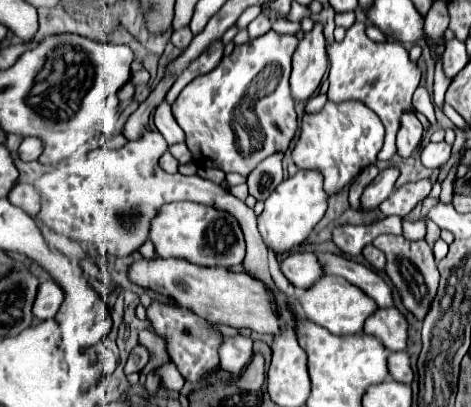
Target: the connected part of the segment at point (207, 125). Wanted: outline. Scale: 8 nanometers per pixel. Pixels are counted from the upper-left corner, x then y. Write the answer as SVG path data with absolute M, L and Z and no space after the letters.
M268 31L266 35L248 41L246 45L236 45L234 51L224 57L216 69L206 75L190 81L178 99L172 103L172 115L176 123L186 133L186 145L192 153L192 159L198 167L216 167L224 173L240 173L248 175L262 159L276 151L286 151L296 129L296 111L294 97L290 95L290 59L298 45L294 35L278 35L276 31Z

